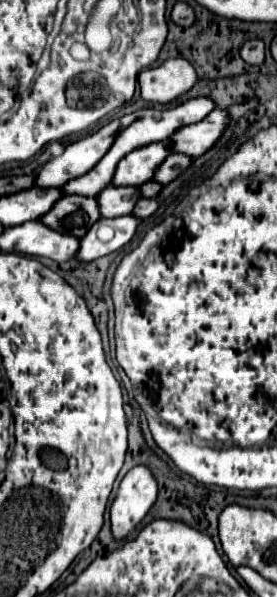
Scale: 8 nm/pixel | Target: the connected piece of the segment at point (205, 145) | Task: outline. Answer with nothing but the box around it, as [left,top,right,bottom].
[171,109,229,157]

